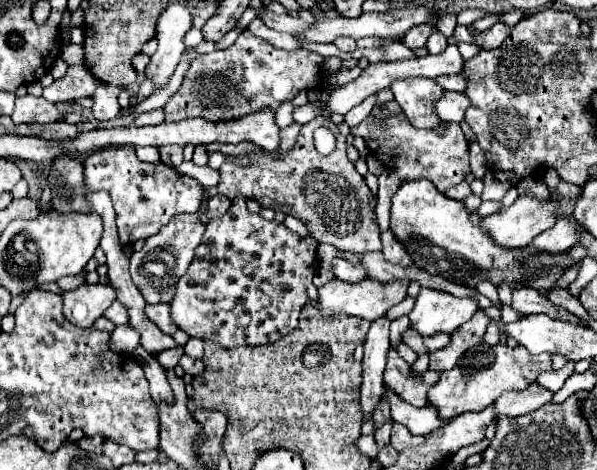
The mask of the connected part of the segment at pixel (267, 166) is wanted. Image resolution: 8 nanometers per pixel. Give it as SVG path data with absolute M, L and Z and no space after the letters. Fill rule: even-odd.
M316 116L316 120L308 122L302 126L294 148L290 148L284 154L274 154L274 152L246 152L240 154L252 160L252 164L242 166L232 162L232 158L238 156L228 156L228 160L222 164L220 168L220 182L218 182L218 194L234 200L238 194L242 194L248 200L256 200L260 202L262 208L272 208L276 212L294 216L298 220L302 220L310 232L312 238L316 238L316 242L328 242L332 246L336 246L338 250L346 250L346 252L354 252L354 254L362 254L362 252L370 252L370 250L380 250L382 242L380 242L380 230L376 224L376 216L370 210L370 188L366 186L366 180L362 174L356 172L354 164L348 160L346 156L346 136L340 134L338 124L334 124L332 120L324 118L324 116ZM318 126L328 126L334 134L336 134L336 150L330 156L320 156L314 148L312 142L312 132Z

